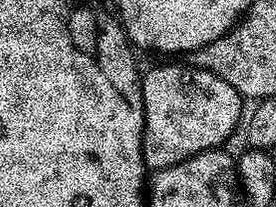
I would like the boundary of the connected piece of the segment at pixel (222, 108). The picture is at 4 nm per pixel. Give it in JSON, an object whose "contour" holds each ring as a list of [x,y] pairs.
{"contour":[[[163,61],[160,67],[146,68],[141,75],[143,161],[152,172],[175,167],[203,151],[219,149],[245,115],[245,100],[229,81],[221,81],[212,71],[179,62],[183,61]]]}

